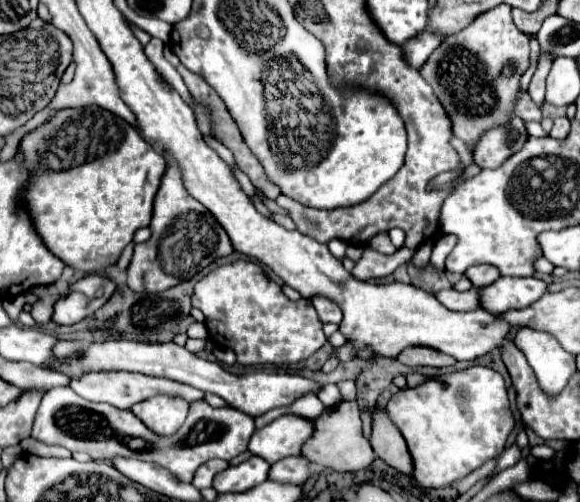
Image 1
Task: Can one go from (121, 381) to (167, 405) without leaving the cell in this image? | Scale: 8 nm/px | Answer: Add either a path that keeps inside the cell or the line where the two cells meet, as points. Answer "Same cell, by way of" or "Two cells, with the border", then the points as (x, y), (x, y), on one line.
Two cells, with the border (132, 409), (134, 404), (147, 400), (156, 394), (184, 397), (184, 400), (187, 400), (189, 403)

